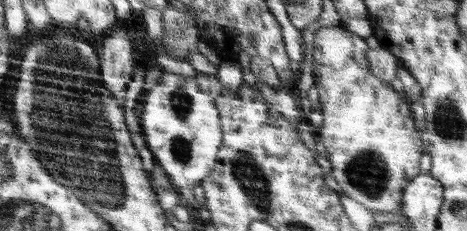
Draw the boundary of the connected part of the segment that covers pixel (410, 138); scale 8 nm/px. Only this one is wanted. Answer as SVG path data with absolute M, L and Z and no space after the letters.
M342 26L320 28L314 34L312 55L312 76L314 88L319 94L323 123L317 129L322 144L328 152L328 161L332 164L334 180L342 187L348 198L356 199L375 212L396 212L402 204L404 190L410 182L420 175L420 156L422 141L416 132L414 118L410 116L410 106L400 94L396 94L390 83L380 80L370 73L369 58L366 52L370 46L366 40Z

